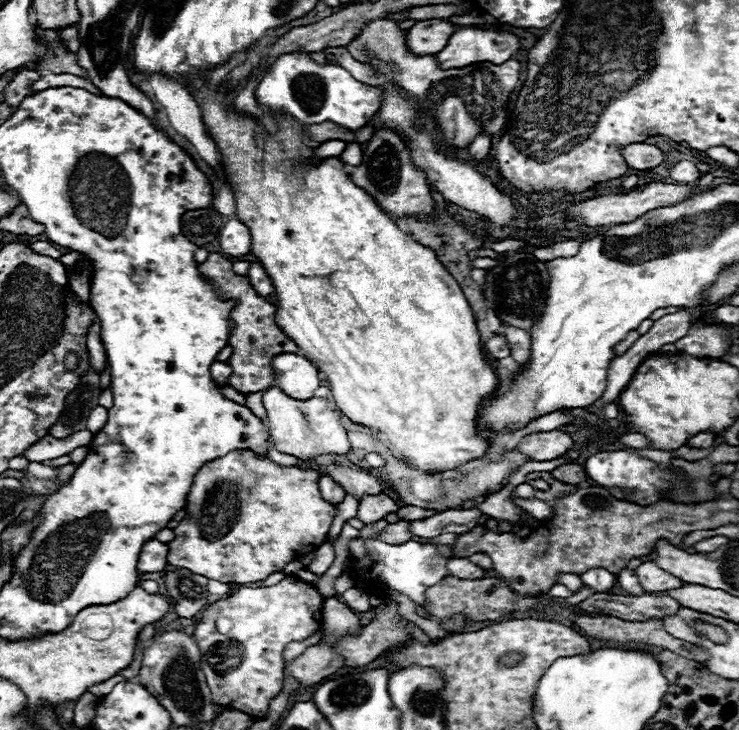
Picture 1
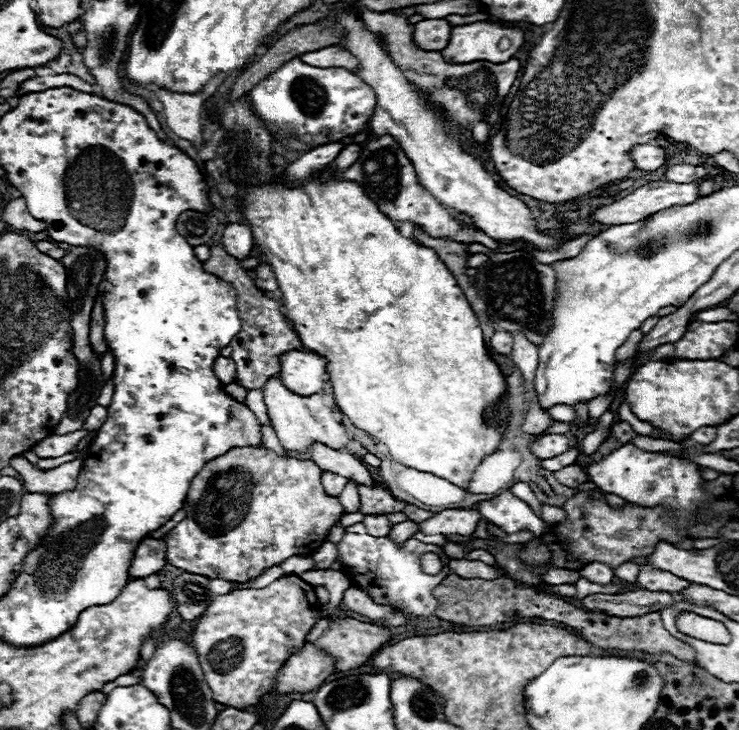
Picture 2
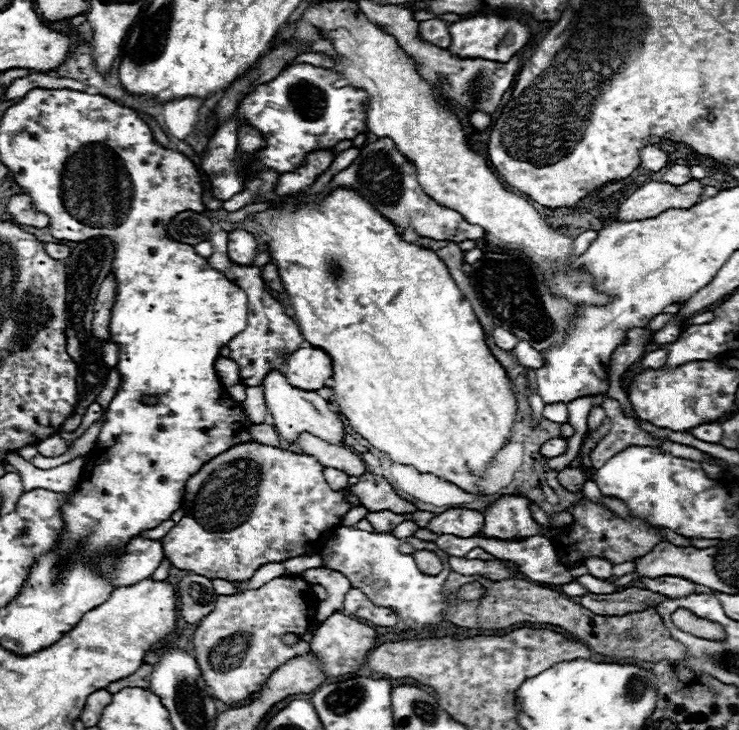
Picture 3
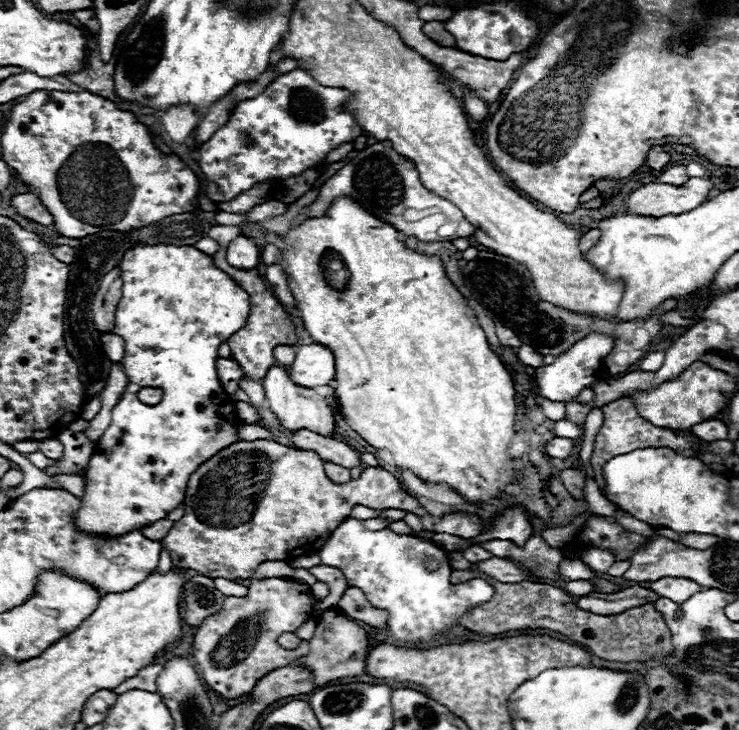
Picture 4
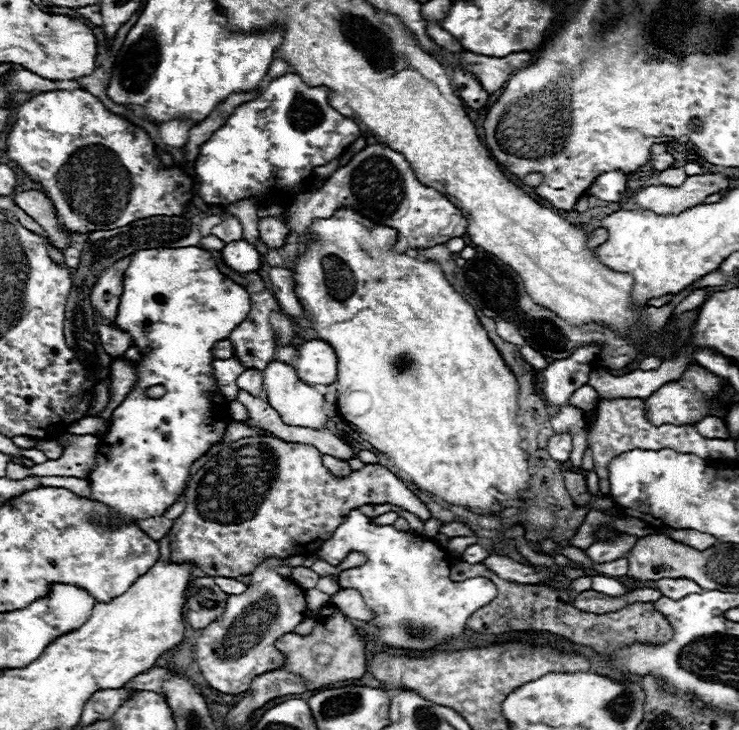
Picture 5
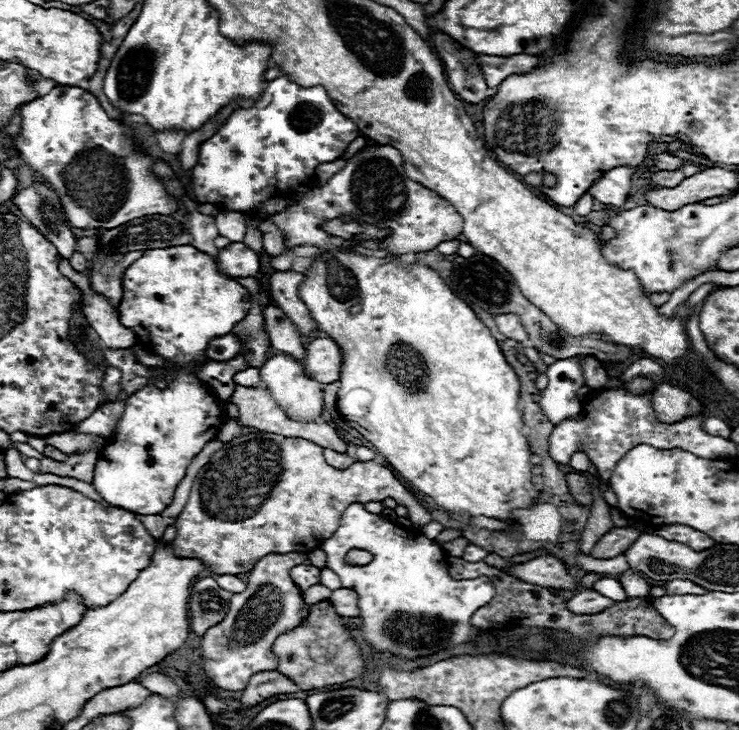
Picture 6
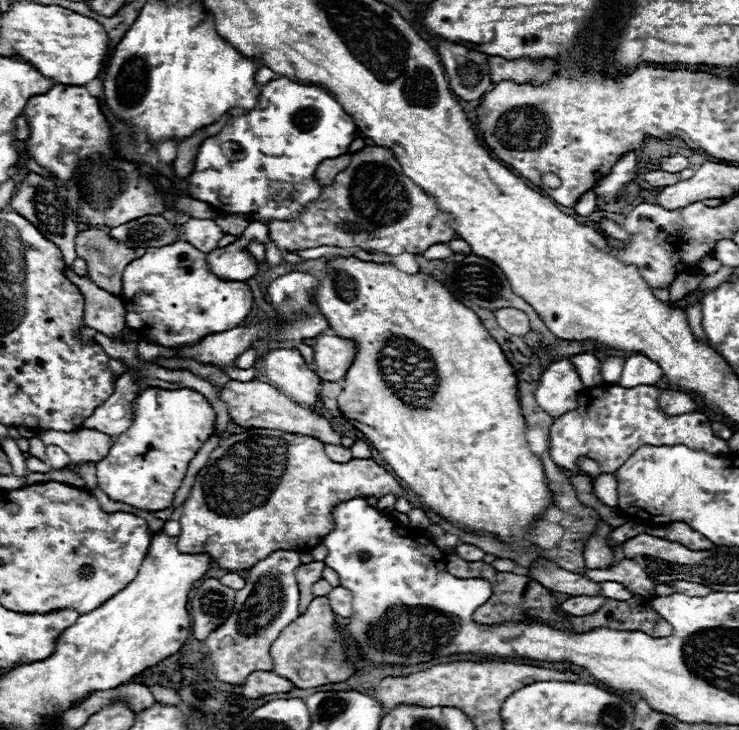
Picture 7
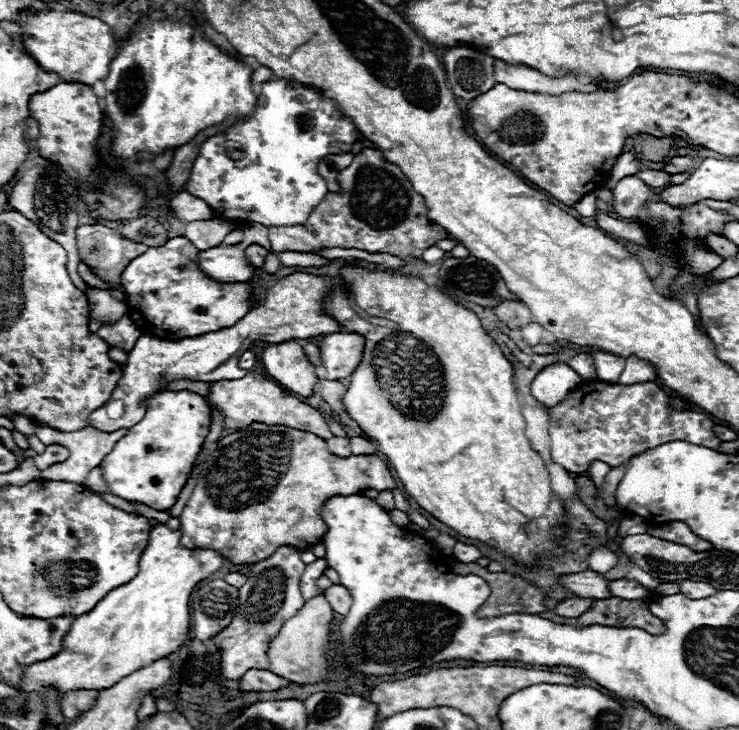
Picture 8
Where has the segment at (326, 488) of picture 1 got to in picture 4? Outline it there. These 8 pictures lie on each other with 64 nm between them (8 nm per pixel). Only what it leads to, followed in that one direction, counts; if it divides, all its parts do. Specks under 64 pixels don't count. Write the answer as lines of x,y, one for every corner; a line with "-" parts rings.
324,462
324,468
326,468
326,474
330,476
330,480
334,480
336,484
350,480
350,470
344,468
344,466
338,466
334,462

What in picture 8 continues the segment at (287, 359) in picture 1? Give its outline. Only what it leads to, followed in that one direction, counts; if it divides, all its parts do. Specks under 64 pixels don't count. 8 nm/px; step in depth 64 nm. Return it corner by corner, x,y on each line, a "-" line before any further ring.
338,332
328,334
322,344
322,362
326,368
328,380
342,380
352,376
358,368
364,352
364,336
356,332

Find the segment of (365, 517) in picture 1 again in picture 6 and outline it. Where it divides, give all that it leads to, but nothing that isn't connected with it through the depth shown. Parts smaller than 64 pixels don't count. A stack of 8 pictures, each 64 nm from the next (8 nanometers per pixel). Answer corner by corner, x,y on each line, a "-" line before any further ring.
250,432
226,442
196,474
190,498
176,518
178,534
172,546
176,556
200,558
206,568
216,574
242,574
250,572
266,554
310,554
336,532
340,514
348,504
382,502
384,498
394,498
398,504
406,506
412,526
422,528
432,520
418,500
400,484
392,470
376,464
374,460
354,462
346,470
338,470
326,464
322,448
310,440
286,438
270,432

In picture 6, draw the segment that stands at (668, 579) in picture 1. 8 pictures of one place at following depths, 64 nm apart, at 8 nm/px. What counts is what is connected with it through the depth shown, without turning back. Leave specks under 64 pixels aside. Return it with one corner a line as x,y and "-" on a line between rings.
672,580
670,584
664,584
666,592
672,596
672,594
706,594
708,590
690,582
690,580

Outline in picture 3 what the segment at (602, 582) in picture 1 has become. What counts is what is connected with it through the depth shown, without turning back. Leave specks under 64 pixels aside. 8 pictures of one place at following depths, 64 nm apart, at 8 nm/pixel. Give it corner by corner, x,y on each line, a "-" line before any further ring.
592,556
592,558
586,558
584,560
588,572
594,576
594,578
610,578
612,576
612,562
608,562
606,558
598,558
598,556

